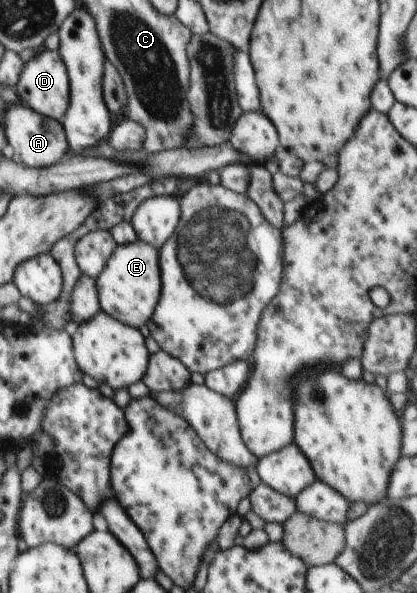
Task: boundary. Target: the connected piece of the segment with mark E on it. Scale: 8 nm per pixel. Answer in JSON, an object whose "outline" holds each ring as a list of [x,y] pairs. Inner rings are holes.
{"outline":[[[137,240],[118,246],[112,253],[104,270],[95,280],[100,309],[106,315],[136,329],[151,322],[162,290],[158,251],[156,247]]]}

